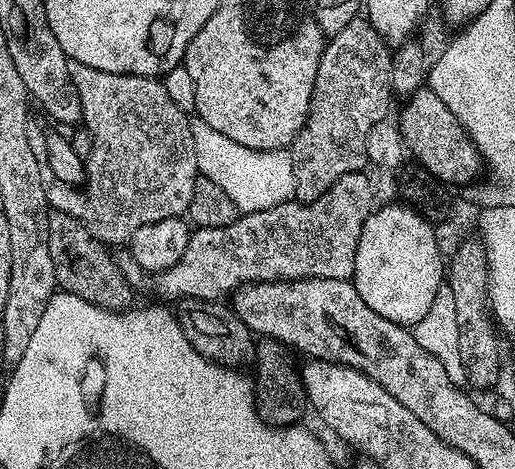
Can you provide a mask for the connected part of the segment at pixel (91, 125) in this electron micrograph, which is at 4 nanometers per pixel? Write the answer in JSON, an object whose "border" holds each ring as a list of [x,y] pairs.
{"border":[[[69,60],[70,82],[74,82],[74,90],[78,90],[78,98],[82,98],[82,114],[84,115],[82,124],[90,130],[94,138],[94,150],[90,150],[90,158],[86,162],[86,183],[82,190],[79,187],[63,184],[61,188],[52,188],[52,206],[63,206],[71,210],[72,217],[80,220],[103,244],[115,246],[123,245],[132,237],[132,232],[138,230],[138,226],[146,226],[150,222],[162,222],[162,218],[171,216],[183,217],[190,206],[190,194],[194,194],[194,182],[200,175],[198,170],[198,158],[194,150],[194,134],[192,133],[192,120],[189,113],[178,110],[174,102],[170,99],[170,94],[166,94],[166,86],[163,79],[154,76],[131,76],[130,74],[110,74],[106,70],[94,70],[94,66],[82,66],[82,62]]]}

